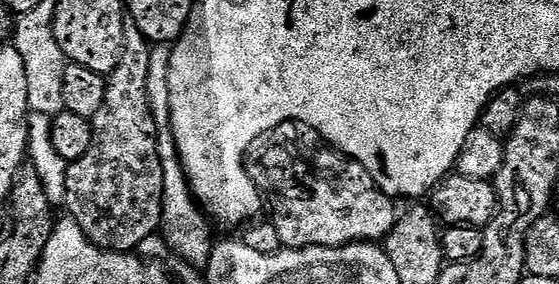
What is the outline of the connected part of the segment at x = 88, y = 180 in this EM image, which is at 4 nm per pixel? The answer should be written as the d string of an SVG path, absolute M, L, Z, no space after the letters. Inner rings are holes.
M127 22L124 26L120 62L116 66L116 70L112 70L108 74L108 79L106 81L104 106L100 106L100 110L96 110L96 114L92 117L93 128L91 130L91 145L82 158L69 163L69 168L67 170L67 190L64 208L70 211L69 219L80 229L80 231L82 231L87 240L95 244L96 247L102 251L124 252L127 254L133 253L140 246L140 242L144 242L144 238L153 236L159 231L162 223L162 167L160 166L158 139L156 138L156 118L152 114L150 99L148 98L148 66L152 62L152 58L150 57L151 47L150 41L144 38L144 34L140 34L138 27L136 27L133 22Z

